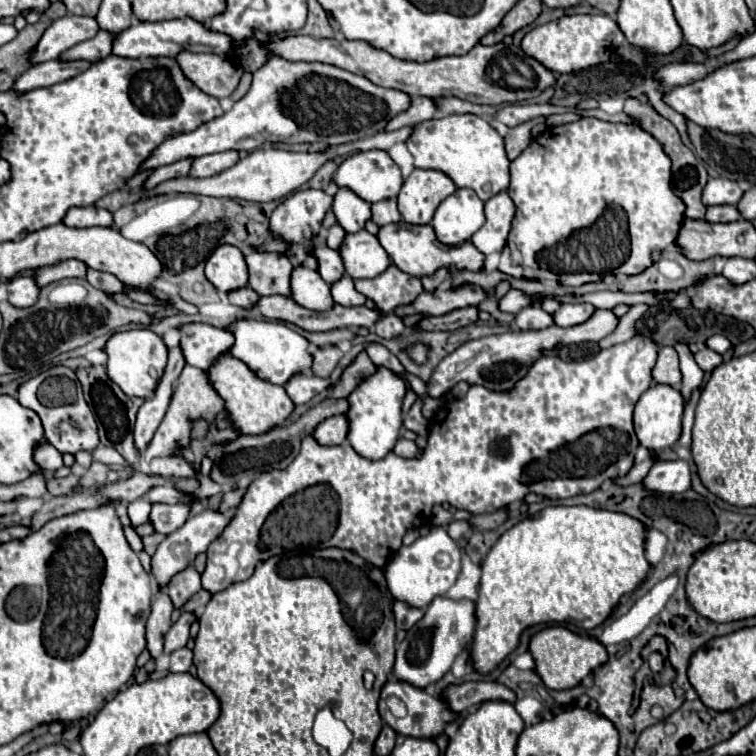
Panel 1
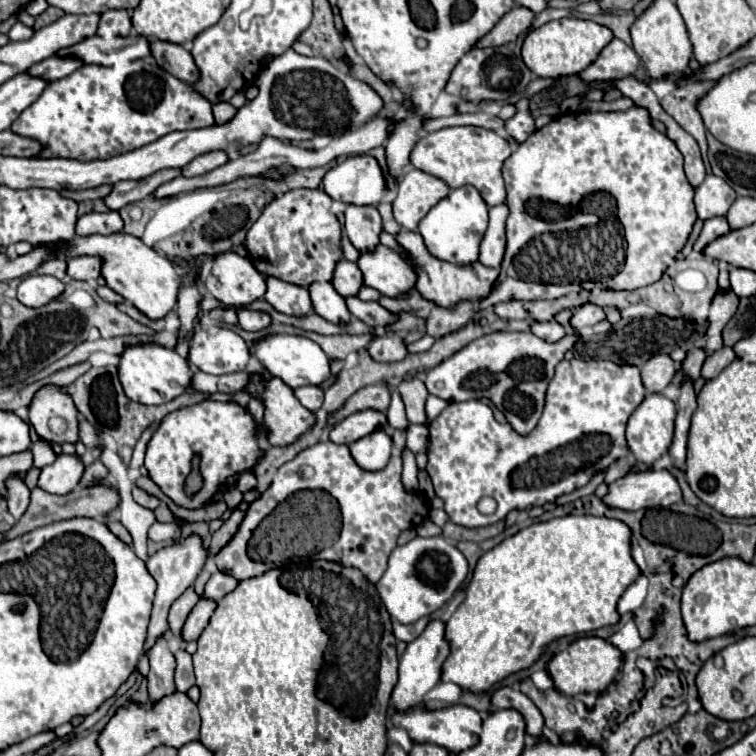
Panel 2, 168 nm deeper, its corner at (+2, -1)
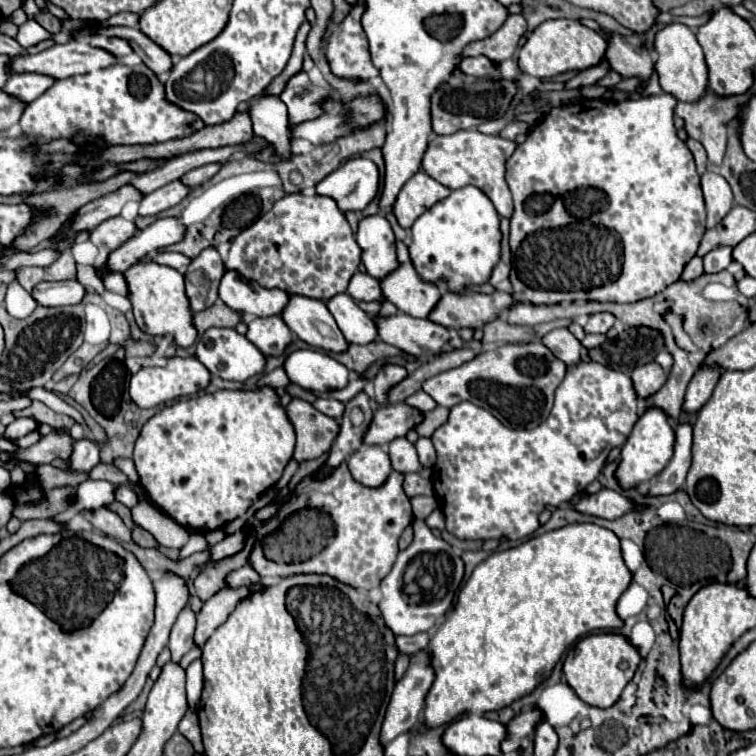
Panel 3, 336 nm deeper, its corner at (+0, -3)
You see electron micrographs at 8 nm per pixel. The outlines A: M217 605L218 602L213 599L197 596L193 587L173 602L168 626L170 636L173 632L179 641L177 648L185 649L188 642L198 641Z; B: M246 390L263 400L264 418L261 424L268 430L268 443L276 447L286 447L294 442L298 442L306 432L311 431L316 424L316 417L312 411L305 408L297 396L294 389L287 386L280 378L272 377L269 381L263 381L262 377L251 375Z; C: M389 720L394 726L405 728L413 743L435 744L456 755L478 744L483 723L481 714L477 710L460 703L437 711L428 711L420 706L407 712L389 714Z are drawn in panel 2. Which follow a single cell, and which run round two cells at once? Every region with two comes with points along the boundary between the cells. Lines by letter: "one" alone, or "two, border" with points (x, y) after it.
A: two, border (200, 597), (182, 625), (181, 636), (187, 642)
B: one
C: one

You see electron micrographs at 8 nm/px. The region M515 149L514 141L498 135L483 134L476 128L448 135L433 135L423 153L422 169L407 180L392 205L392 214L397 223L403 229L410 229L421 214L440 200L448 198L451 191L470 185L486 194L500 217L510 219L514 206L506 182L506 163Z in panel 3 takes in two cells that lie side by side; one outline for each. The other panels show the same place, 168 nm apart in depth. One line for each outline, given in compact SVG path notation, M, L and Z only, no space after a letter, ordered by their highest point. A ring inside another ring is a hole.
M478 129L459 130L454 134L433 135L421 161L422 170L431 178L458 190L464 186L475 186L486 194L500 217L511 218L513 214L512 194L506 182L506 163L515 152L516 143L498 135L483 134Z
M421 169L401 188L392 205L392 214L401 228L410 229L421 214L448 198L451 191Z

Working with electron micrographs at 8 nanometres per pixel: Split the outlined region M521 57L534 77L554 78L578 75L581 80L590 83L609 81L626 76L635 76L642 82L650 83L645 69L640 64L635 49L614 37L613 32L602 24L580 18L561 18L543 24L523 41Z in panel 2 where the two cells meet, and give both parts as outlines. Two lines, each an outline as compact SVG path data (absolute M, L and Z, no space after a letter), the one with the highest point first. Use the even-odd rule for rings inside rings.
M573 17L561 18L549 21L531 31L522 43L520 55L535 78L558 80L562 77L579 75L579 72L595 62L599 53L611 43L613 37L614 34L609 28L597 22Z
M616 37L611 39L611 43L608 43L606 48L603 48L595 62L578 75L587 83L594 81L599 83L626 76L635 76L642 82L650 83L635 49Z

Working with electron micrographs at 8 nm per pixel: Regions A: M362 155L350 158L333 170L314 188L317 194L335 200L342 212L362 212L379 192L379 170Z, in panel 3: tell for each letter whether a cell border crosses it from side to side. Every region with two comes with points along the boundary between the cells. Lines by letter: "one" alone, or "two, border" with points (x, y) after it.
A: one

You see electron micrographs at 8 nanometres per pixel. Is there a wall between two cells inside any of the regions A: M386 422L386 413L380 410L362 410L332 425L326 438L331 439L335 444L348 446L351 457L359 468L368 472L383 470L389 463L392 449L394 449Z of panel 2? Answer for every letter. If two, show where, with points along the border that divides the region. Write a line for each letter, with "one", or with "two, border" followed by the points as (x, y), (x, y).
A: two, border (385, 428), (375, 429), (369, 434), (356, 439), (348, 446)

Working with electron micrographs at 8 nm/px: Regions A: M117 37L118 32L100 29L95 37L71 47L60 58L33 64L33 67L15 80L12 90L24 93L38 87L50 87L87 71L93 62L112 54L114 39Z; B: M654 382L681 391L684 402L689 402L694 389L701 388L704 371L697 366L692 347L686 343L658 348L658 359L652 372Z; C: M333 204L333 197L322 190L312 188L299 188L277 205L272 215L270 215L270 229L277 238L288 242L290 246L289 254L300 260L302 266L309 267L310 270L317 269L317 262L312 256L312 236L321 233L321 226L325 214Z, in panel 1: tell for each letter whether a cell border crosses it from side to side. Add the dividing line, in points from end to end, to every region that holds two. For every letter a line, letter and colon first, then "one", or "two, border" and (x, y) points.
A: two, border (60, 57), (63, 61), (73, 61), (76, 58), (82, 58), (92, 62)
B: two, border (674, 346), (674, 350), (678, 355), (681, 374), (680, 389)
C: one

